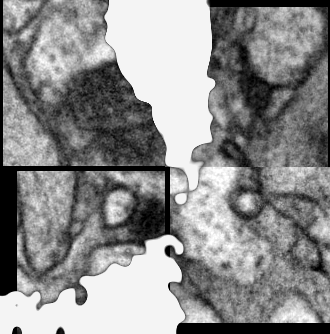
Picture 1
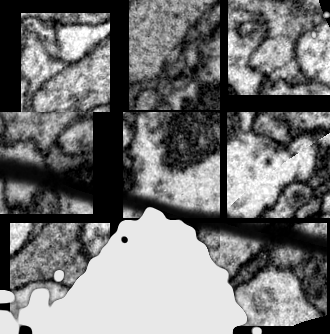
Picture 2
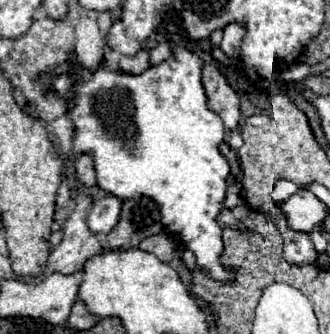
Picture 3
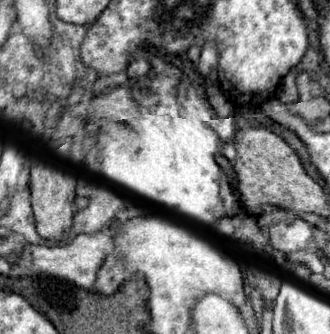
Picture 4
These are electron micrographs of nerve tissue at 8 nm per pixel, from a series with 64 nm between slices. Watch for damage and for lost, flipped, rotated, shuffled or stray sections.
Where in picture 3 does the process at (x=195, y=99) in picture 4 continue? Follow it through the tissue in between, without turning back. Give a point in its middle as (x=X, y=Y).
(x=224, y=100)

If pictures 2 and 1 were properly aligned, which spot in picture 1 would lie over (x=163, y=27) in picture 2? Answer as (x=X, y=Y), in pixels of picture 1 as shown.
(x=15, y=122)

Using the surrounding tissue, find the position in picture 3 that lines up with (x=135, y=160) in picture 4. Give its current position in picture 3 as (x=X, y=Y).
(x=132, y=158)

